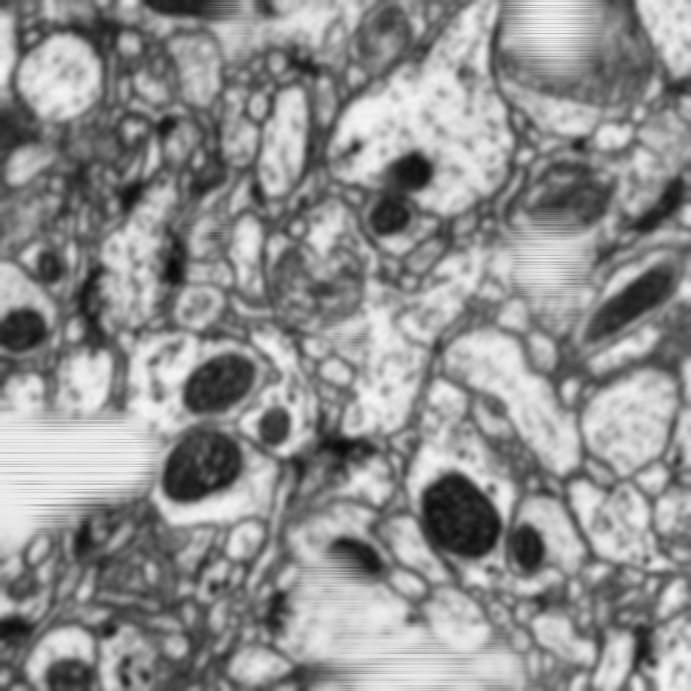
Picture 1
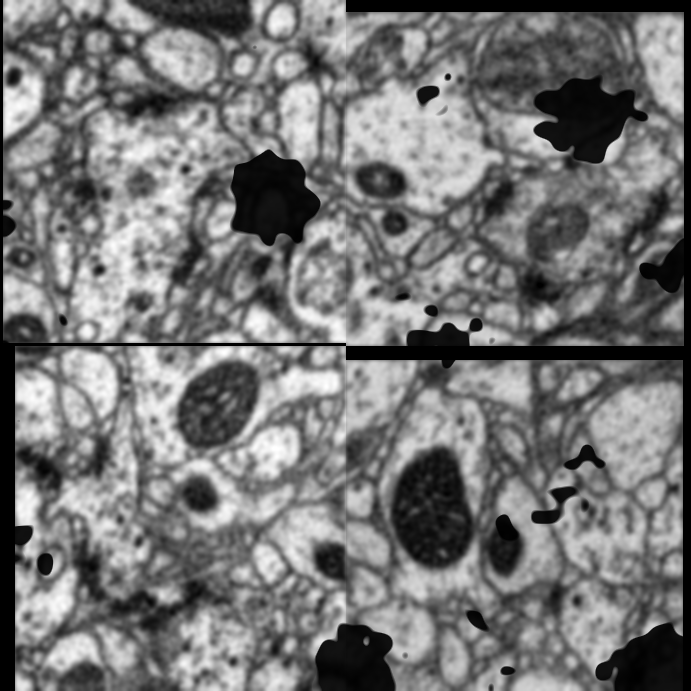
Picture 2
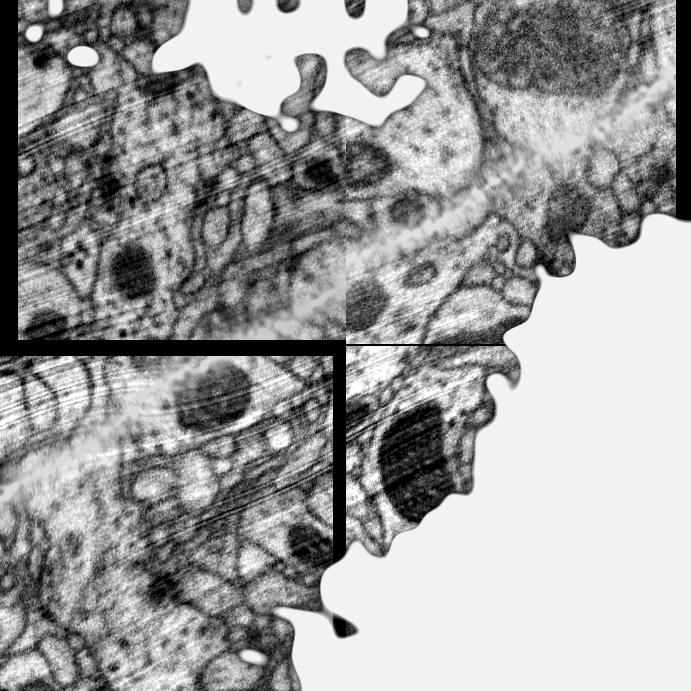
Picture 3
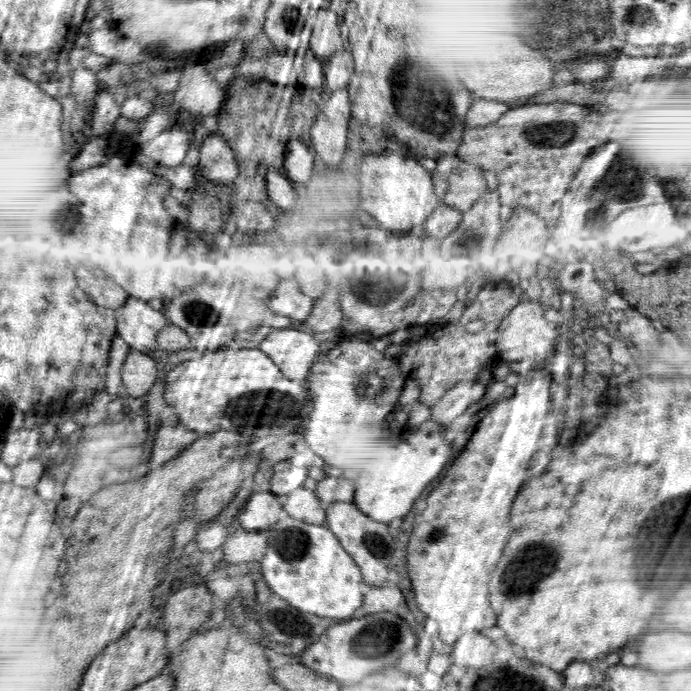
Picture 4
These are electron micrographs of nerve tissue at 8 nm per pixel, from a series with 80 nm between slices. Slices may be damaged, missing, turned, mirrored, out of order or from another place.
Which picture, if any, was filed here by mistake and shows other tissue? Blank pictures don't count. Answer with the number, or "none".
4

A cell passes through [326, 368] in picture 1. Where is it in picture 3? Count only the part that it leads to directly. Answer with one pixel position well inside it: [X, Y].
[227, 386]

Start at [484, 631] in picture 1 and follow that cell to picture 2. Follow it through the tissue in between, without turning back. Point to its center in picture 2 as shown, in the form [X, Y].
[409, 635]

